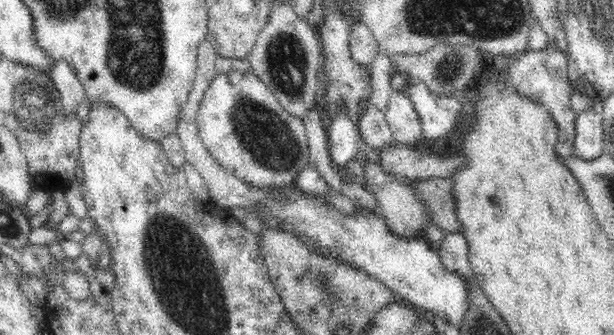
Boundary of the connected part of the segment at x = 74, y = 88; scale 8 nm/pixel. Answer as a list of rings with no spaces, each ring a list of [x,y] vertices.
[[[59,58],[49,73],[55,88],[59,91],[65,111],[77,111],[86,101],[85,87],[79,80],[77,71],[67,60]]]

